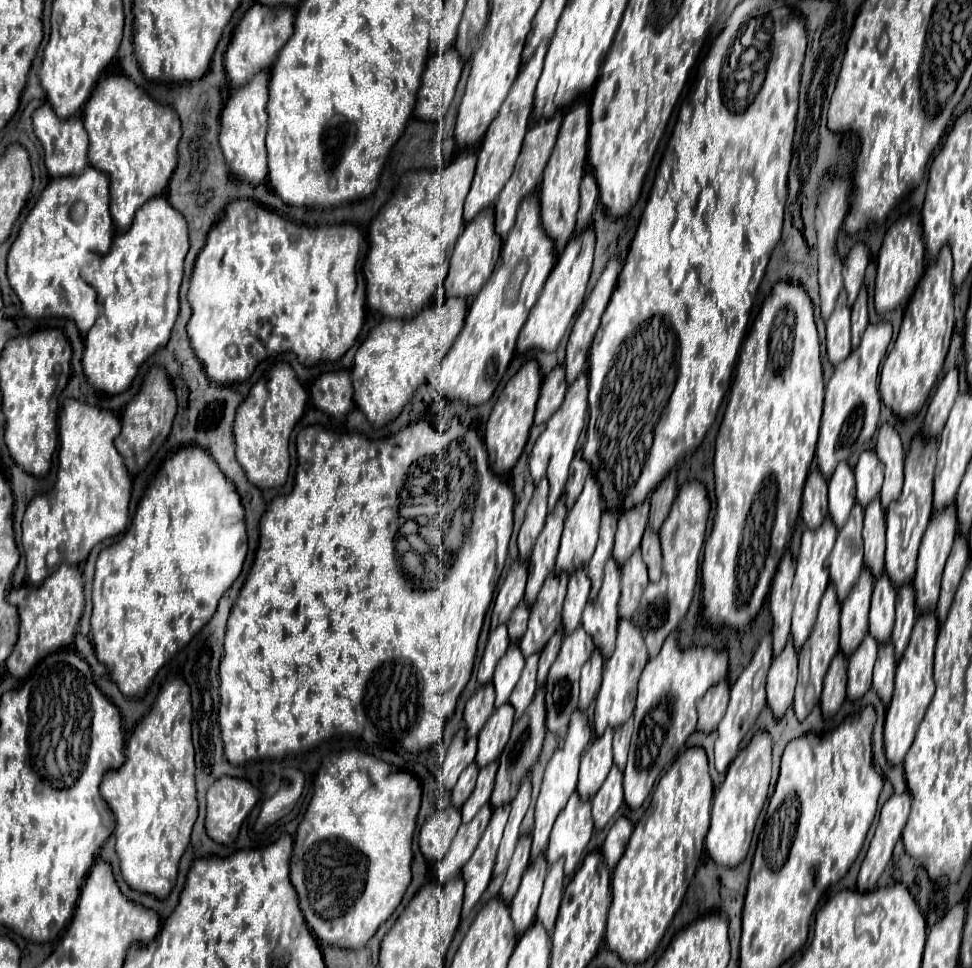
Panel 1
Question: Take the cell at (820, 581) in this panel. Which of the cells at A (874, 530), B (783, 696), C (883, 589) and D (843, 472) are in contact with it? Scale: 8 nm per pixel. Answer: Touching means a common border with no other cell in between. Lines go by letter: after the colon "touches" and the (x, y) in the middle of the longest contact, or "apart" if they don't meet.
A: apart
B: touches (794, 646)
C: apart
D: touches (833, 521)

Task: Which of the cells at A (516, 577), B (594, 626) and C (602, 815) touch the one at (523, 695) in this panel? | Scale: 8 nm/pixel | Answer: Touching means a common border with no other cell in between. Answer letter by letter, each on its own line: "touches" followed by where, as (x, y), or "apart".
A: apart
B: apart
C: apart

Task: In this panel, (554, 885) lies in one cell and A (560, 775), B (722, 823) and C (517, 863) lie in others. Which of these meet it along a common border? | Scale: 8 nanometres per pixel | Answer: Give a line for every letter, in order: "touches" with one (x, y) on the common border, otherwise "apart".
A: apart
B: apart
C: apart

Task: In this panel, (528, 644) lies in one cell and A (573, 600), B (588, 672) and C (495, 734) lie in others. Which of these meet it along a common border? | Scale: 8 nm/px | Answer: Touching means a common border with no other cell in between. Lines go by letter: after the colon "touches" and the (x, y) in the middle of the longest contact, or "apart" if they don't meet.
A: touches (563, 601)
B: apart
C: apart

